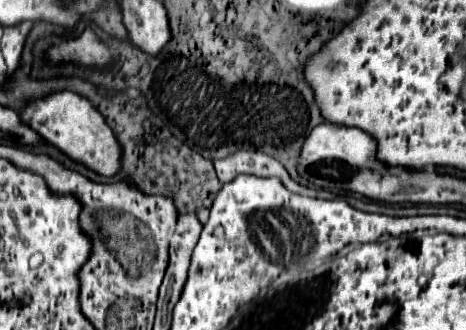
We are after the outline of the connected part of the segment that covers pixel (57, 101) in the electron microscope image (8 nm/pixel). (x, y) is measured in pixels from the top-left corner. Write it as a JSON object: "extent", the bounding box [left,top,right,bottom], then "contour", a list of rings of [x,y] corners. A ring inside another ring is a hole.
{"extent":[20,91,122,177],"contour":[[[70,91],[54,93],[26,105],[20,117],[48,143],[56,145],[60,151],[64,151],[70,159],[82,163],[86,169],[104,177],[114,177],[122,169],[122,147],[116,141],[112,129],[106,125],[104,117],[92,107],[88,99]]]}

